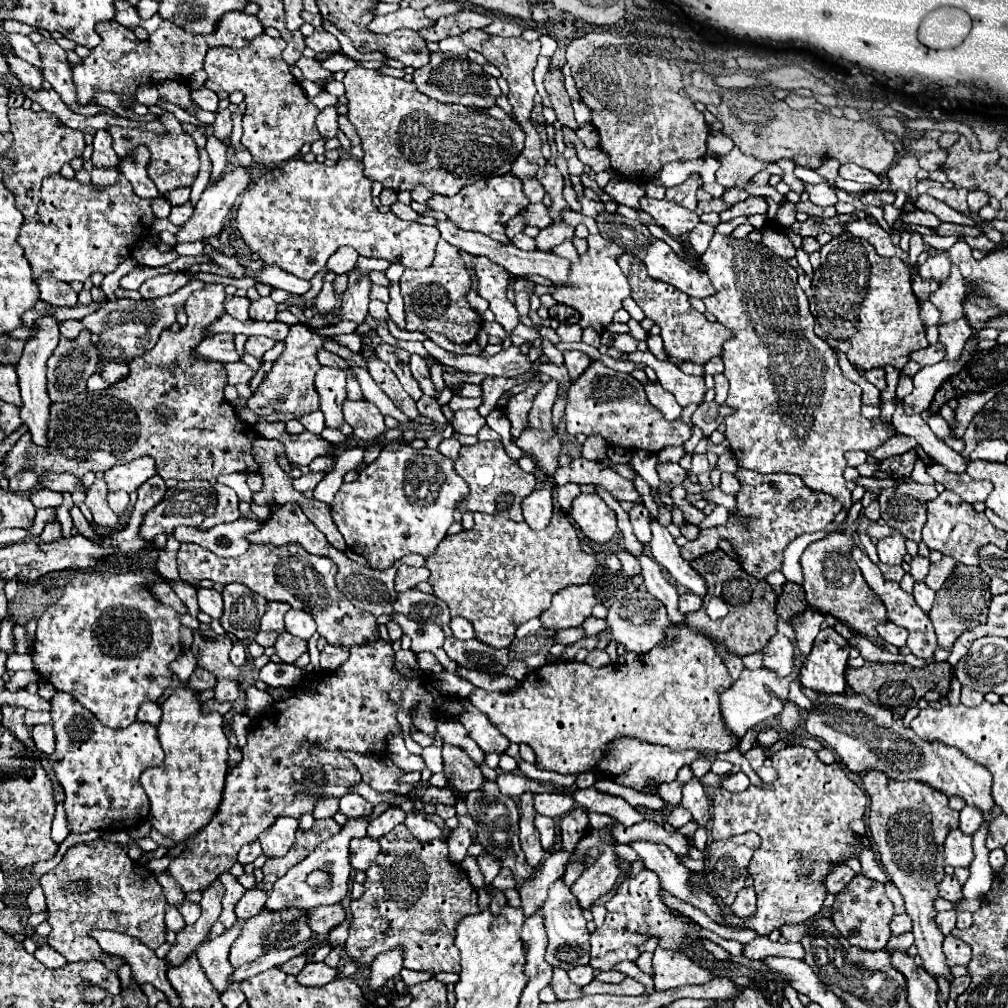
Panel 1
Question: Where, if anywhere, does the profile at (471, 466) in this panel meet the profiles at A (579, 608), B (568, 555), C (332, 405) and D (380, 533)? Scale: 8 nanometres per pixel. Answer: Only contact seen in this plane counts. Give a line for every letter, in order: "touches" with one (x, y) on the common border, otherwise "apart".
A: apart
B: touches (498, 516)
C: apart
D: touches (463, 480)

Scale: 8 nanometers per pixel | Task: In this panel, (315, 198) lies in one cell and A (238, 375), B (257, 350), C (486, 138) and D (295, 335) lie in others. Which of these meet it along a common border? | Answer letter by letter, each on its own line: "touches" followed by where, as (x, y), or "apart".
A: apart
B: apart
C: touches (363, 172)
D: apart

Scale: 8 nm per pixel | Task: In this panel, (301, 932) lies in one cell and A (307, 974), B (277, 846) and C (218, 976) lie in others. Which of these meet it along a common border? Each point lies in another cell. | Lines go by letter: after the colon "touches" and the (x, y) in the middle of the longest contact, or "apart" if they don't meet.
A: apart
B: apart
C: touches (231, 945)

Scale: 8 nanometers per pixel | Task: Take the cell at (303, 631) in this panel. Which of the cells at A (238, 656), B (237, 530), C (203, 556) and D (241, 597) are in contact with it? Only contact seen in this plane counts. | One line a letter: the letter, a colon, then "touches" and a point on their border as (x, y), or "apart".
A: apart
B: apart
C: touches (309, 614)
D: apart

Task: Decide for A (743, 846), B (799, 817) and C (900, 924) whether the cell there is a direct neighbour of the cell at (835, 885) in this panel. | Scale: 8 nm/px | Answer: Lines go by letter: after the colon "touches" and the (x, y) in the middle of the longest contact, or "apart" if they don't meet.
A: apart
B: touches (827, 873)
C: apart

